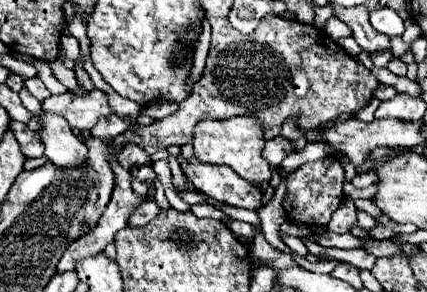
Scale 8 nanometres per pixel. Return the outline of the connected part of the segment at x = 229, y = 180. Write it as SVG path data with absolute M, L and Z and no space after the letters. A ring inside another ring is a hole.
M178 155L178 163L188 181L194 183L196 189L204 195L242 209L258 211L262 207L262 191L238 177L234 169L226 165L206 165L196 157L184 159L182 155Z

